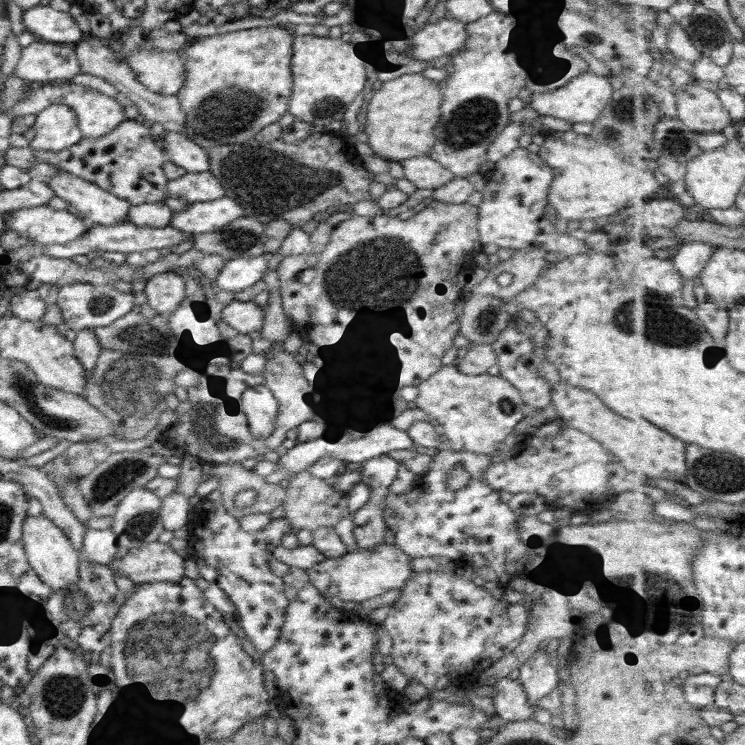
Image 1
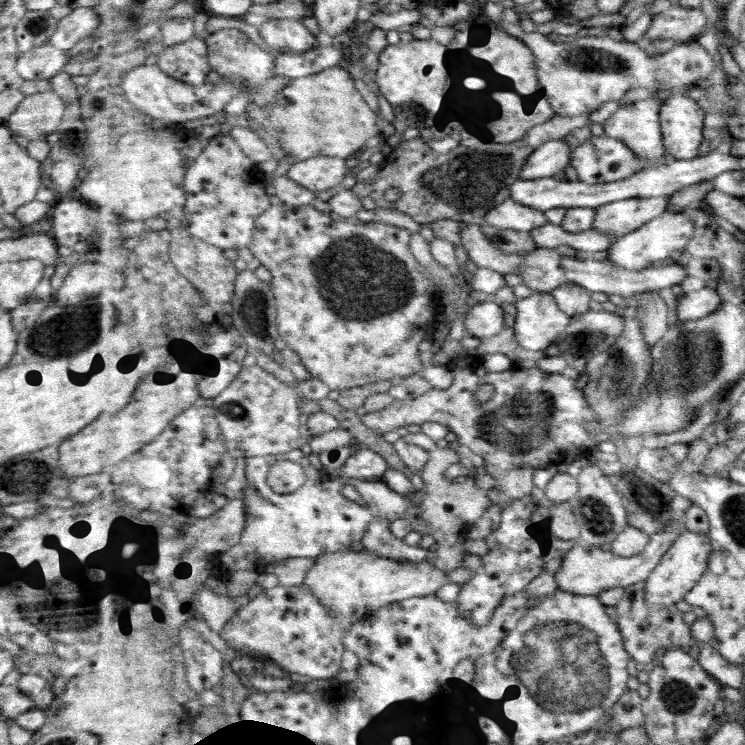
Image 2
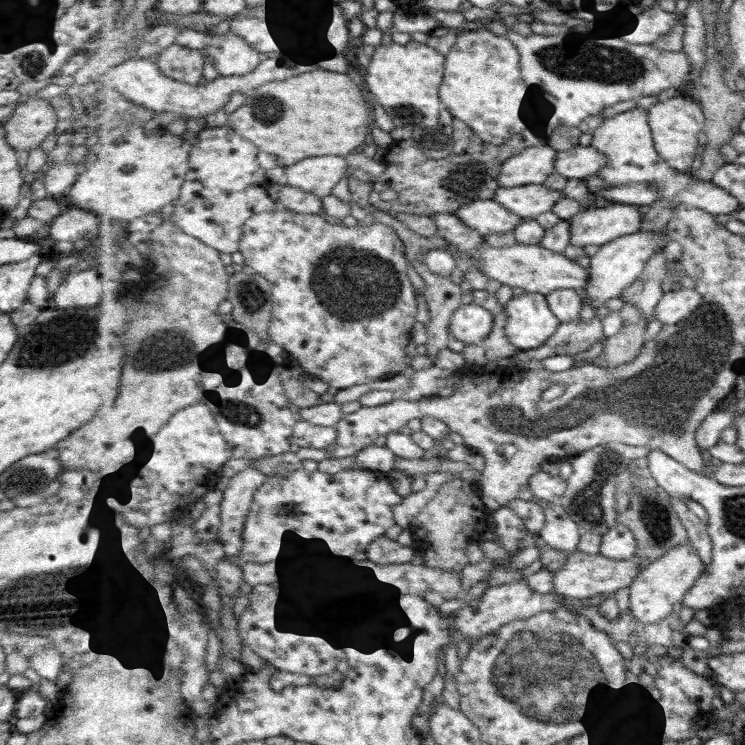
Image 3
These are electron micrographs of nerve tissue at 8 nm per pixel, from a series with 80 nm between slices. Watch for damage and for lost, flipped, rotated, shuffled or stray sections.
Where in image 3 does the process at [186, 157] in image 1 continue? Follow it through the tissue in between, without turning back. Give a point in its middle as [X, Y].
[534, 165]

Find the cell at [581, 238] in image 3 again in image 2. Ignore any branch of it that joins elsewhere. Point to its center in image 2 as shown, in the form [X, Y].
[621, 216]

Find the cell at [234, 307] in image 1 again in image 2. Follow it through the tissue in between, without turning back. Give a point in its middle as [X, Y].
[485, 319]

